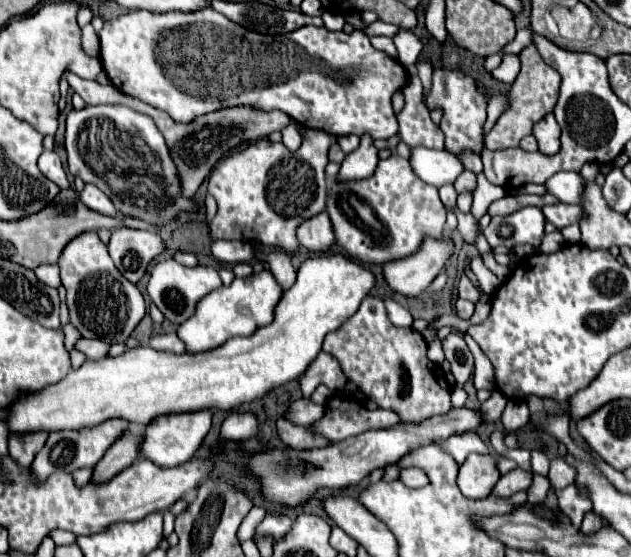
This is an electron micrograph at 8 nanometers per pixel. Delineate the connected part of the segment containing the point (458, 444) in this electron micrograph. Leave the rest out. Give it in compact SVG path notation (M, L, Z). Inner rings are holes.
M475 432L473 434L453 434L453 438L445 438L445 442L437 442L437 446L441 446L441 450L453 456L459 466L465 462L465 458L471 452L487 454L487 446Z

